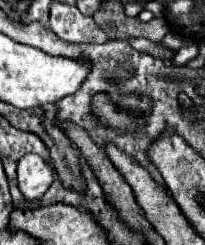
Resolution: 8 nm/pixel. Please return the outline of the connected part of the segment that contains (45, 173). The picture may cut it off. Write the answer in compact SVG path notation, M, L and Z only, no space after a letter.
M26 155L18 161L18 189L28 201L38 201L52 185L52 169L38 155Z

